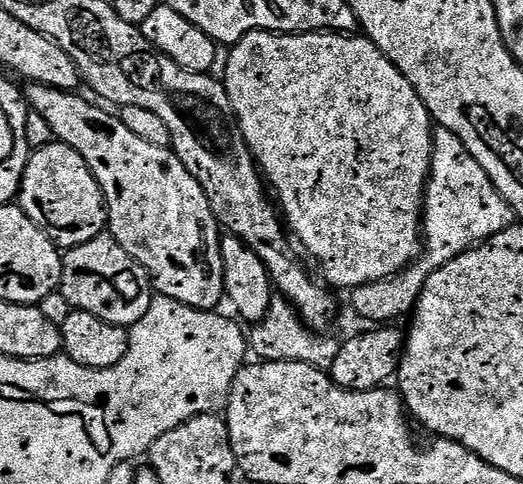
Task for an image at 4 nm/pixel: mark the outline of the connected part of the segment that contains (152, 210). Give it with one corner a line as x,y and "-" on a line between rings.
31,82
23,88
23,93
31,110
50,121
53,136
75,149
86,161
104,192
104,201
108,208
107,230
116,238
118,245
122,245
122,249
130,253
130,257
134,257
146,268
155,290
163,298
173,299
196,311
216,311
219,303
224,303
226,299
224,261
220,248
222,228
216,222
216,215
202,185
198,185
186,165
182,165
175,150
142,141
138,133
130,133
119,114
111,115
110,112
87,103
80,93
59,91

